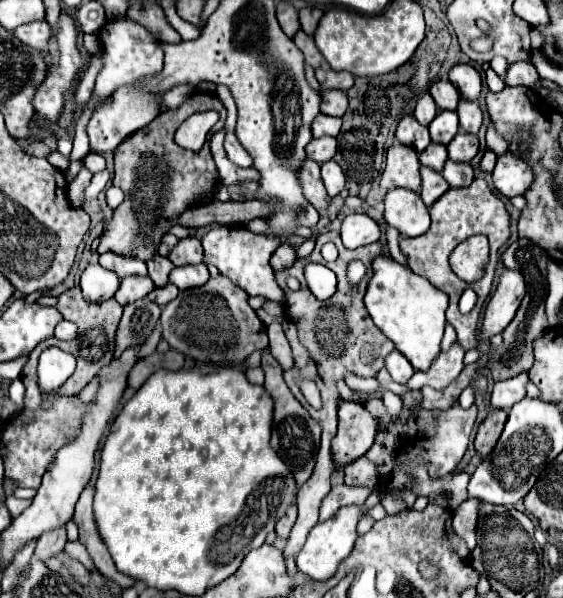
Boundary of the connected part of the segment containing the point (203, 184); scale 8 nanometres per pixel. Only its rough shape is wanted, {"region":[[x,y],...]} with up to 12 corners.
{"region":[[193,90],[115,150],[125,200],[99,254],[147,262],[171,220],[213,194],[209,144],[175,144],[179,124],[225,106]]}

